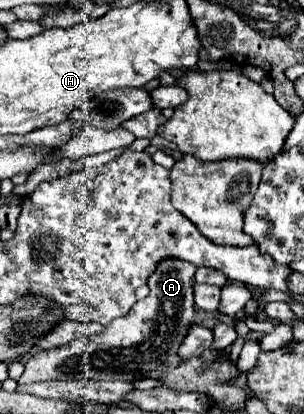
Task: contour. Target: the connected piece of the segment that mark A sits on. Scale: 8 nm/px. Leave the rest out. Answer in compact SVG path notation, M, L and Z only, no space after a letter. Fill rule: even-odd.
M167 257L159 261L155 273L147 279L147 285L151 289L149 297L143 301L137 301L133 311L129 311L127 317L113 319L109 327L103 329L103 333L97 339L77 339L69 343L67 347L59 347L53 351L39 351L35 353L27 365L25 373L21 375L19 383L37 383L37 381L51 381L51 379L63 379L63 381L73 381L73 379L97 379L97 381L137 381L145 377L159 379L163 373L173 371L179 367L181 357L179 357L179 347L183 339L187 337L187 331L193 323L195 317L195 301L193 301L193 285L195 285L195 275L197 267L193 263Z

